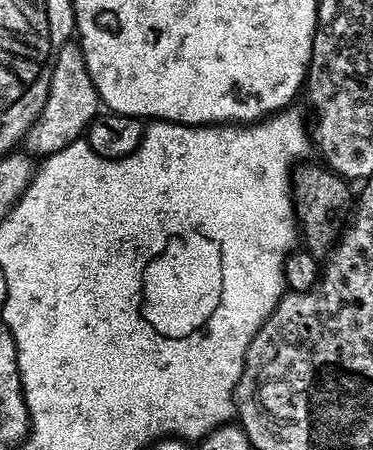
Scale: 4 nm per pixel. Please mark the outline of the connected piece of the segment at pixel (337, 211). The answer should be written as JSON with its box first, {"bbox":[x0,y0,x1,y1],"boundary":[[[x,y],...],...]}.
{"bbox":[290,162,355,255],"boundary":[[[303,162],[290,175],[293,205],[298,216],[299,232],[306,249],[313,255],[326,253],[336,243],[355,204],[350,183],[331,168]]]}

